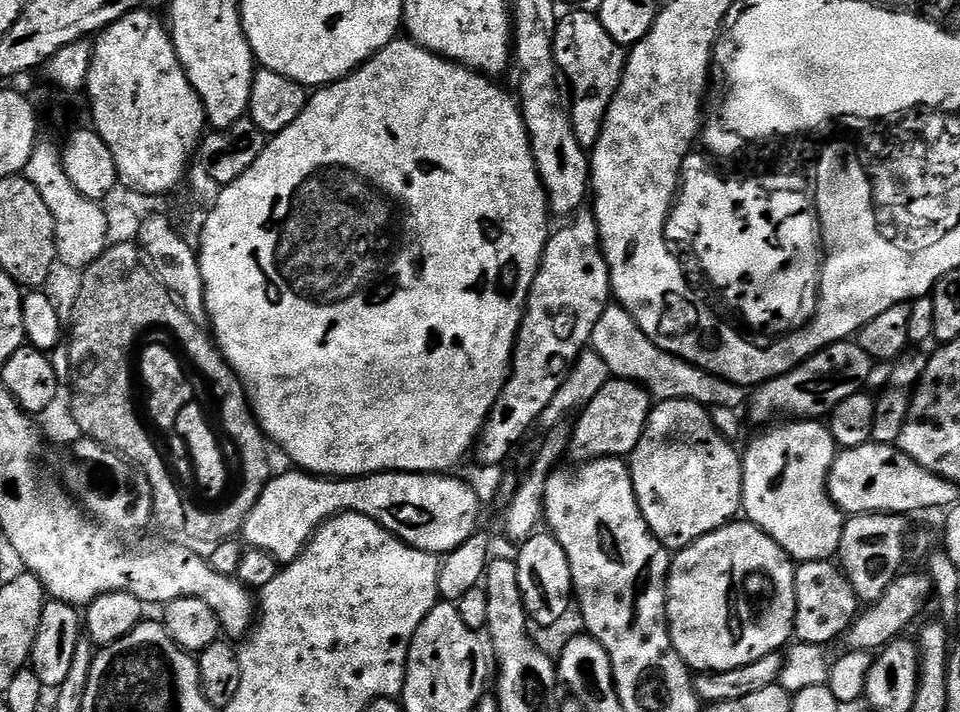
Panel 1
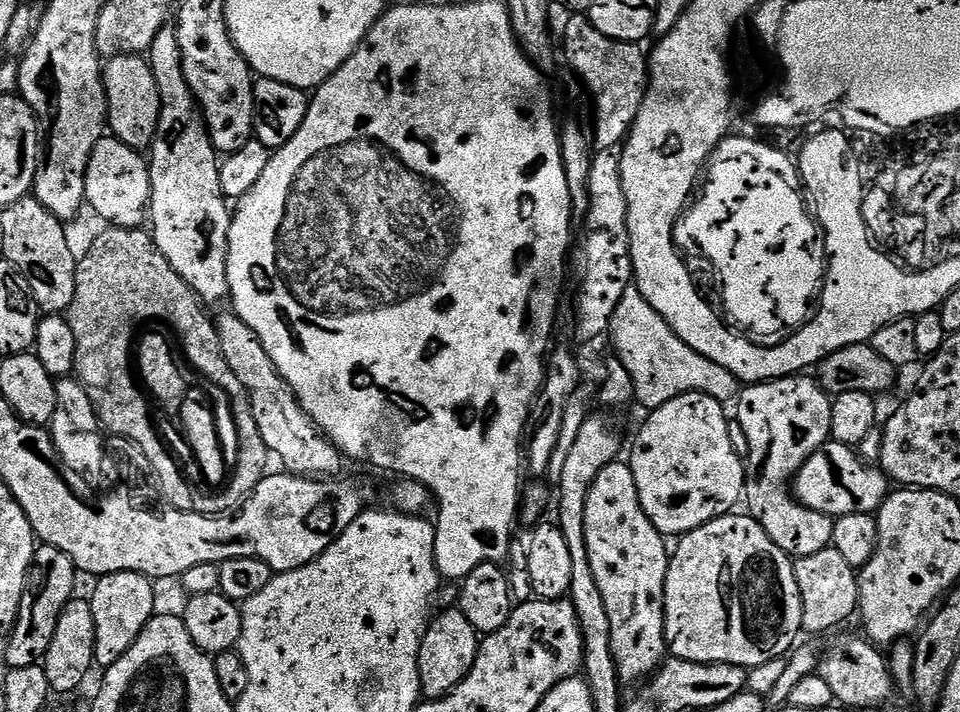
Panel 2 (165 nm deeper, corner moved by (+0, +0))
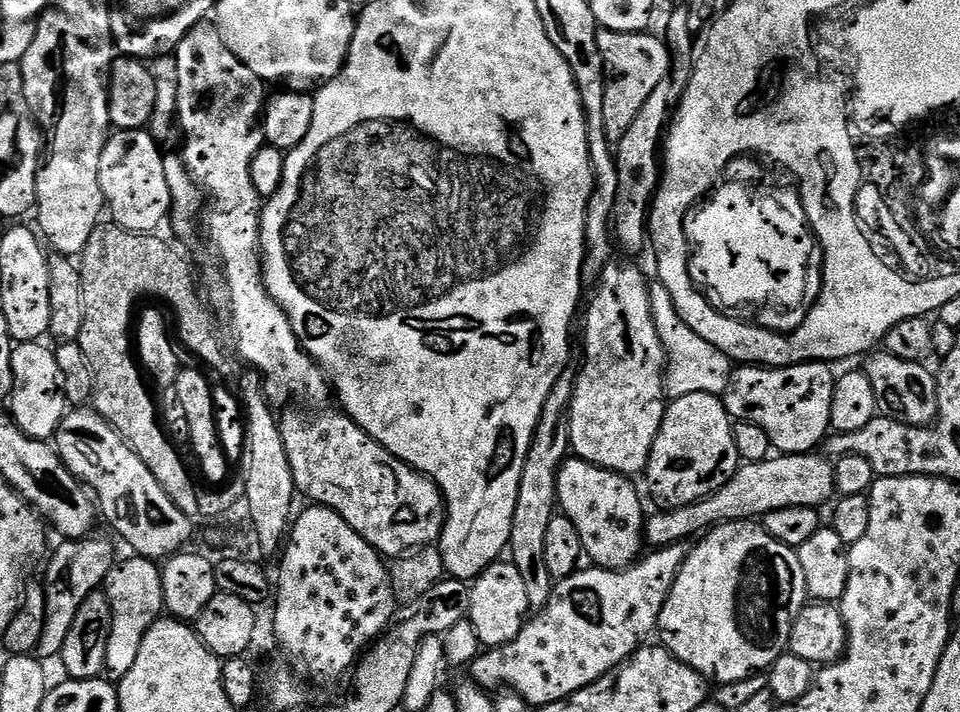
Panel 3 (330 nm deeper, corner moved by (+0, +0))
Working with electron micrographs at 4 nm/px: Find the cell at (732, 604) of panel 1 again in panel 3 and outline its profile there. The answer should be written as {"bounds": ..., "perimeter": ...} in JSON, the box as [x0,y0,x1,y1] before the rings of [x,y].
{"bounds":[658,523,808,686],"perimeter":[[[759,523],[721,524],[700,542],[689,551],[666,598],[666,606],[662,606],[658,637],[659,643],[677,660],[723,686],[763,673],[779,656],[785,655],[790,630],[808,600],[806,578],[802,575],[802,562],[798,562],[796,549],[778,542]]]}

